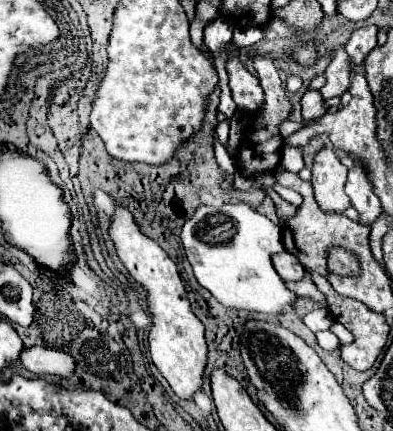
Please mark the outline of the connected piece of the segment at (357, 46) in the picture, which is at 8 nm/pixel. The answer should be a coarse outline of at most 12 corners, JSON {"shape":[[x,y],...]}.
{"shape":[[375,25],[357,29],[347,49],[351,61],[361,67],[377,45]]}

